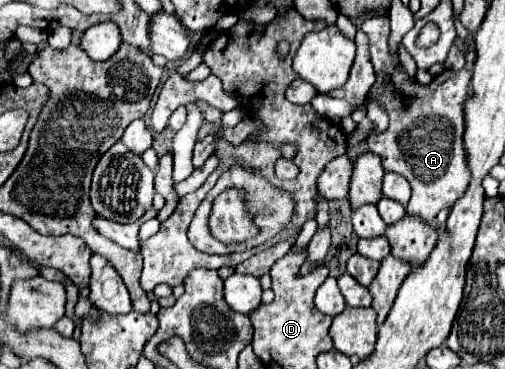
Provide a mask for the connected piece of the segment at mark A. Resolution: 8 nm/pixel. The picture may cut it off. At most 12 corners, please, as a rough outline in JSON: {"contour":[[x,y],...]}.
{"contour":[[370,16],[390,126],[366,140],[410,182],[406,210],[430,224],[470,182],[462,102],[472,72],[422,86],[388,54],[390,20]]}

